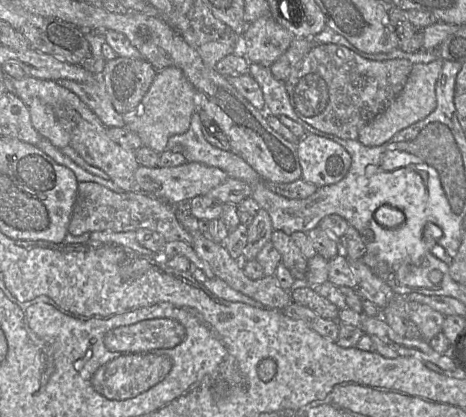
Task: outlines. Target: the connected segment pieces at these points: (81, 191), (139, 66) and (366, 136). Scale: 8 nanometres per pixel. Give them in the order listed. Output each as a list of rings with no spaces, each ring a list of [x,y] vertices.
[[[79,182],[77,198],[68,225],[68,233],[78,236],[86,232],[128,232],[149,229],[159,233],[166,242],[193,243],[191,234],[179,223],[176,208],[143,192],[114,192],[95,182]]]
[[[117,57],[107,61],[103,78],[115,110],[121,115],[133,111],[149,90],[157,72],[144,59]]]
[[[444,60],[427,64],[413,64],[408,80],[393,103],[371,122],[364,126],[358,135],[358,141],[367,147],[376,147],[387,142],[397,132],[426,118],[436,108],[435,86],[441,72]]]

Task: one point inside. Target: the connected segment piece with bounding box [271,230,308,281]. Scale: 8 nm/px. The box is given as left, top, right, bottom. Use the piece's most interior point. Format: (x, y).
(292, 258)

